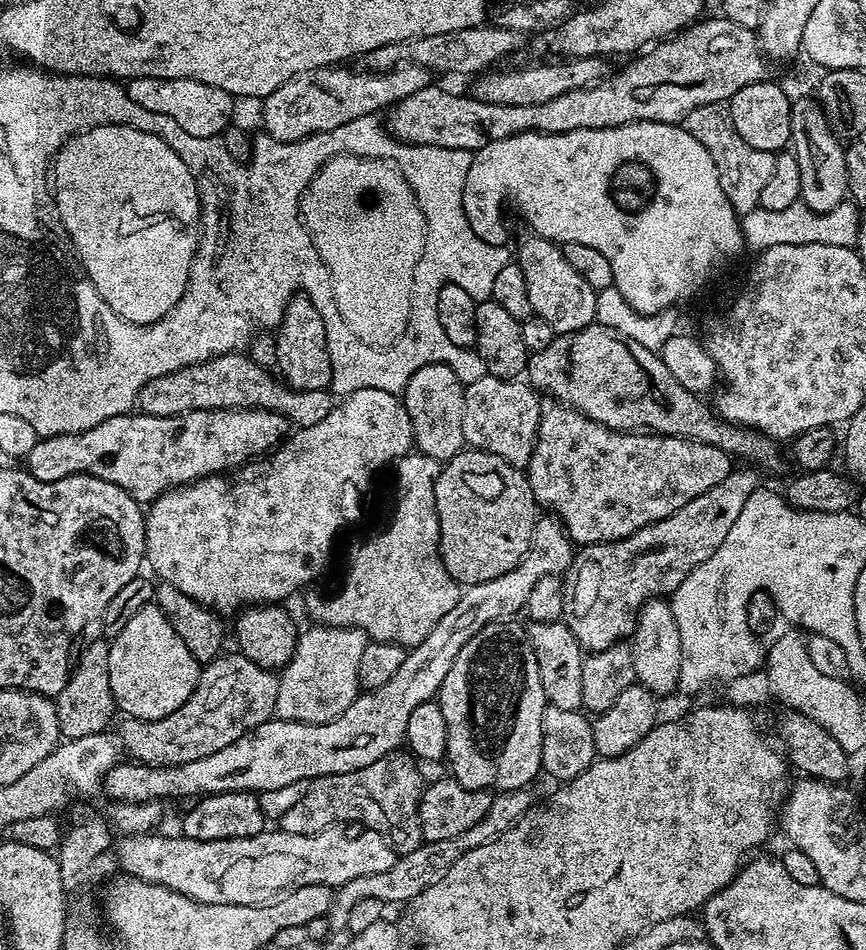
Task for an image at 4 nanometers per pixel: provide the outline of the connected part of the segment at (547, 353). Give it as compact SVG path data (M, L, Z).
M593 322L577 332L557 334L546 350L529 355L526 380L533 389L549 392L559 403L616 432L647 430L662 436L685 436L718 446L733 458L741 456L741 461L752 466L776 460L777 441L754 428L723 420L666 370L666 362L653 349L610 330L610 326Z

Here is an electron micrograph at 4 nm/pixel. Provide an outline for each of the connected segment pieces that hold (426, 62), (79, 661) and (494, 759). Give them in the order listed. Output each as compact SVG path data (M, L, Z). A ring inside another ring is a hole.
M501 26L501 28L467 28L450 34L438 34L437 36L421 36L407 45L411 63L420 64L423 68L433 73L439 72L461 72L468 76L473 74L484 74L489 71L499 60L507 58L511 52L520 48L521 33L513 28Z
M104 638L91 640L80 651L76 659L66 686L54 697L58 726L64 740L77 740L86 738L90 734L105 731L112 720L112 715L117 715L116 699L110 690L110 650L109 641Z
M509 618L482 626L458 650L458 658L454 658L454 666L450 666L450 674L446 674L446 682L440 687L438 703L442 718L446 718L448 739L446 764L454 779L470 790L512 792L515 788L528 788L531 780L542 772L542 714L546 701L538 674L538 658L528 641L527 627L518 621Z

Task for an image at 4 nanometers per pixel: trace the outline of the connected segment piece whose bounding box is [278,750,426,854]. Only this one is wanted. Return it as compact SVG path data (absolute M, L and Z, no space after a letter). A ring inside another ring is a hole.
M397 750L346 774L320 776L280 816L279 831L313 836L327 828L360 824L365 829L383 832L397 853L413 852L425 843L420 832L420 795L425 790L420 765L411 751Z

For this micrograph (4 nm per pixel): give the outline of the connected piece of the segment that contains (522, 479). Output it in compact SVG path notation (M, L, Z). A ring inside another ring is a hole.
M465 450L457 454L454 458L450 458L441 467L438 478L436 479L436 485L434 486L434 506L438 514L438 526L440 527L440 557L446 566L446 570L455 578L457 584L467 586L469 584L490 582L494 578L498 578L502 574L514 570L514 566L518 566L520 559L528 553L528 547L532 541L532 531L538 519L538 505L528 485L527 475L521 469L510 466L510 462L506 462L501 456L495 456L489 452L479 450Z

